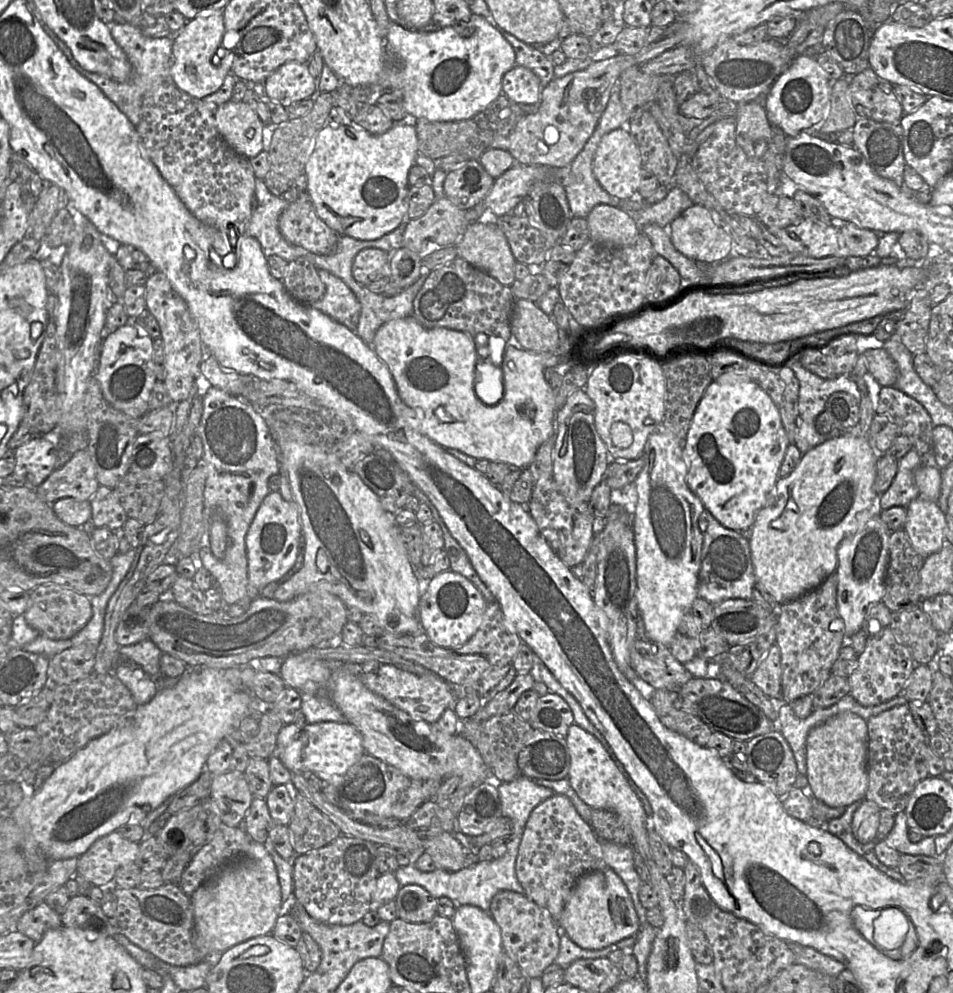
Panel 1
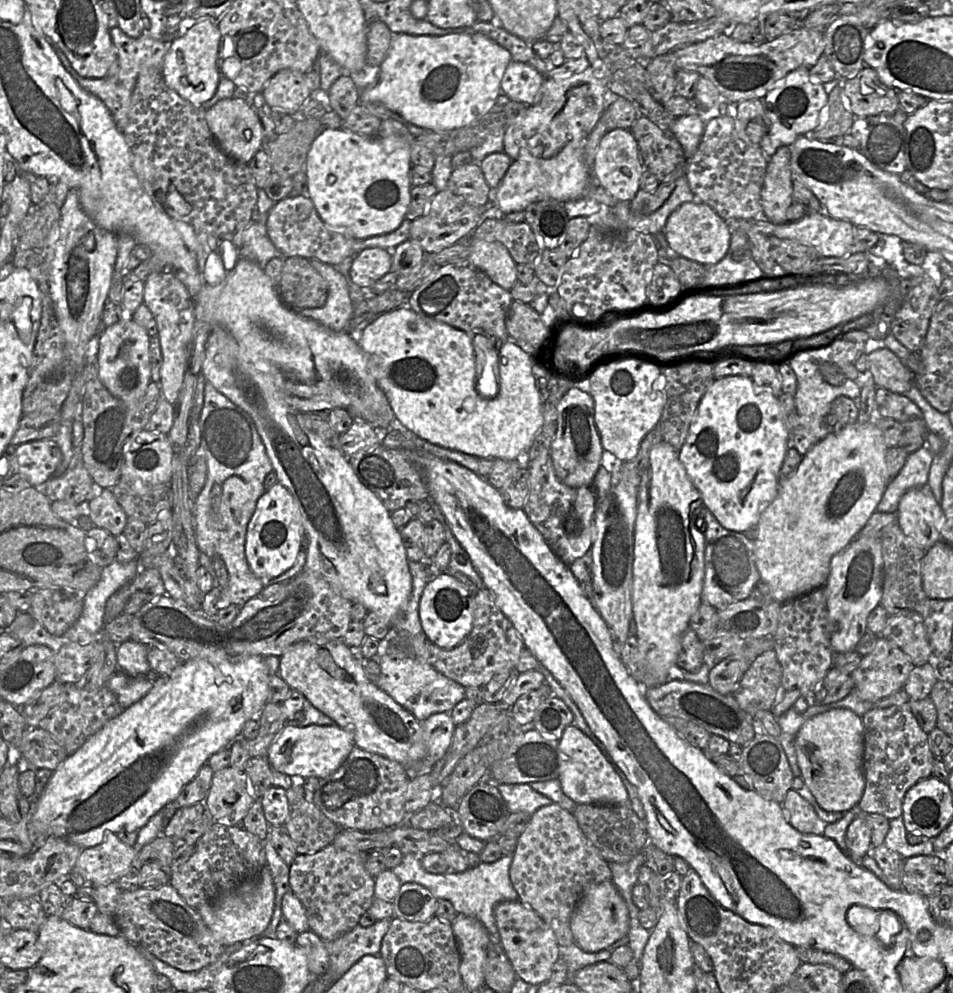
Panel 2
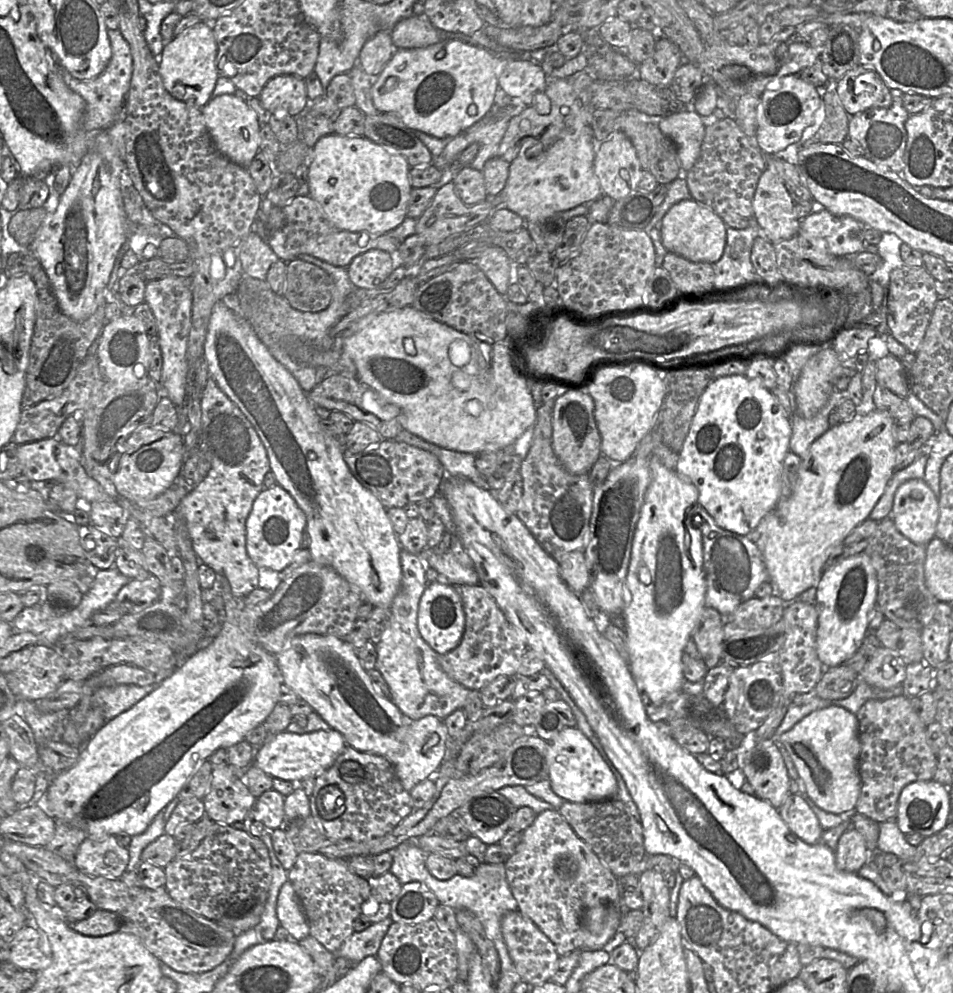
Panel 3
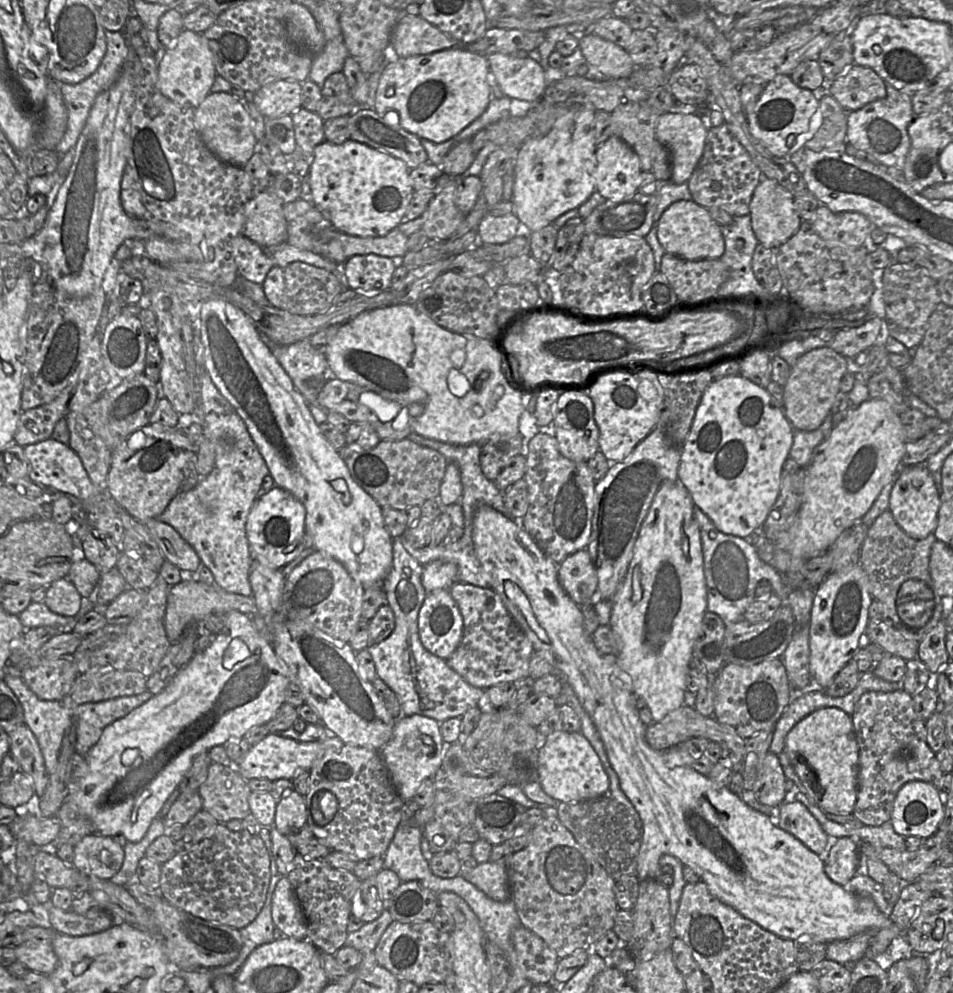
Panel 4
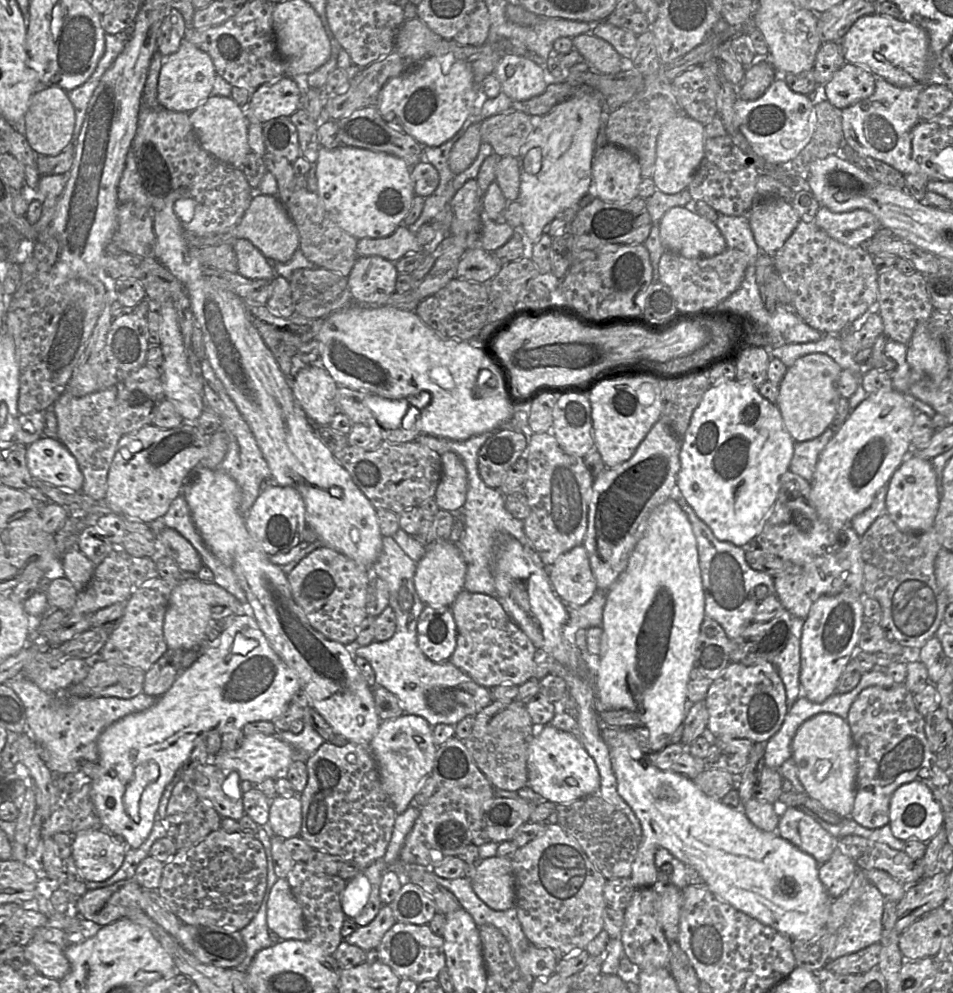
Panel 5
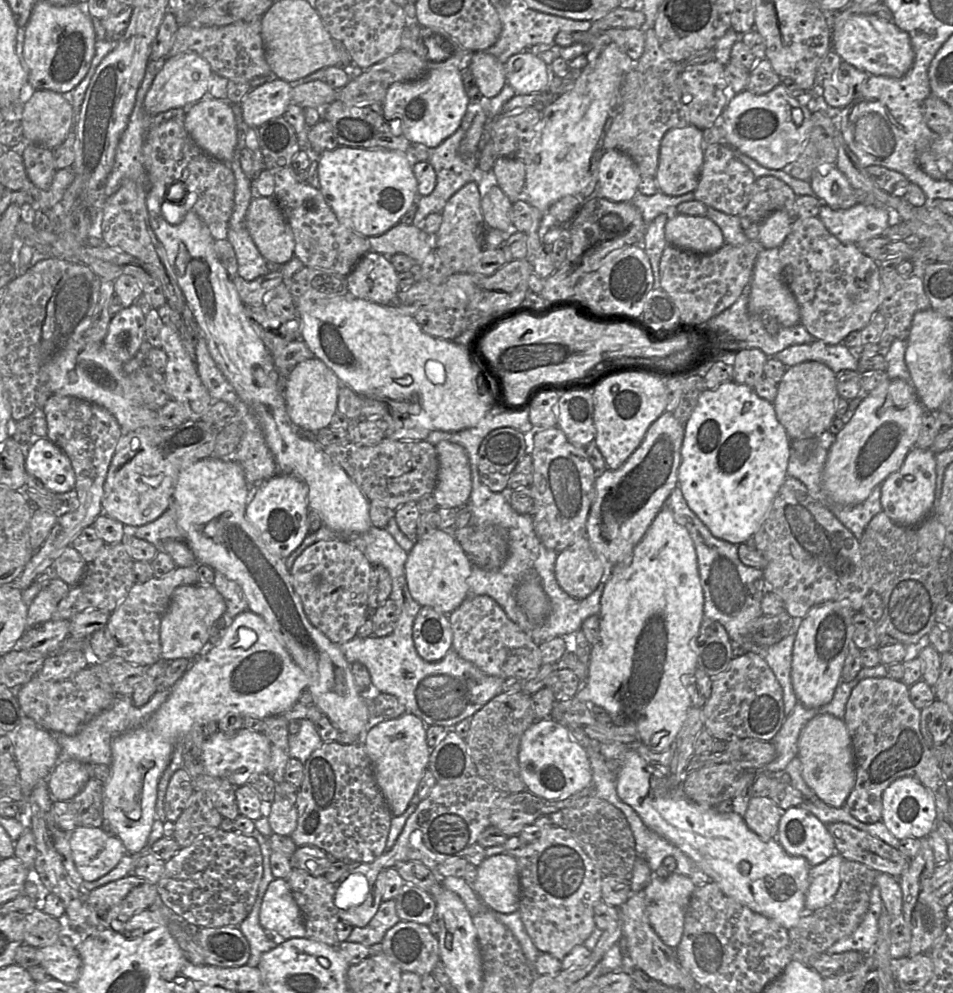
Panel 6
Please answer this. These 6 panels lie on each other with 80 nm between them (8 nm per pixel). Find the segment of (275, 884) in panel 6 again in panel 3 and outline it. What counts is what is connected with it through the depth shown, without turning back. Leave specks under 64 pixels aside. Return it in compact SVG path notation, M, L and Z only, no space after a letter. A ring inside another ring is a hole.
M288 880L280 889L277 898L277 916L280 925L300 941L309 935L309 925L292 883Z

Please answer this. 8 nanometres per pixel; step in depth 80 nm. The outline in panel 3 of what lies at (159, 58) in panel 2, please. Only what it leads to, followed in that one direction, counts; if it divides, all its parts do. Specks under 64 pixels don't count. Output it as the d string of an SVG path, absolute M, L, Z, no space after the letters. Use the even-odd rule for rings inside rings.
M108 29L108 36L111 43L112 56L106 69L97 77L89 80L79 80L71 76L63 66L58 65L65 84L86 102L82 125L88 131L107 130L118 119L122 118L130 87L133 71L133 58L130 46L119 29Z

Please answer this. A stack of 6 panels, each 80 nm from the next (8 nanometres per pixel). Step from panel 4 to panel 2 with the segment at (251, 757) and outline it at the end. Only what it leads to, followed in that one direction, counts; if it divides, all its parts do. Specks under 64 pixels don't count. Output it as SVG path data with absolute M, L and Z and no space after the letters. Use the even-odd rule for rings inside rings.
M287 723L270 745L266 759L273 770L291 776L294 780L309 777L322 779L334 773L355 746L353 733L337 725L295 727Z

